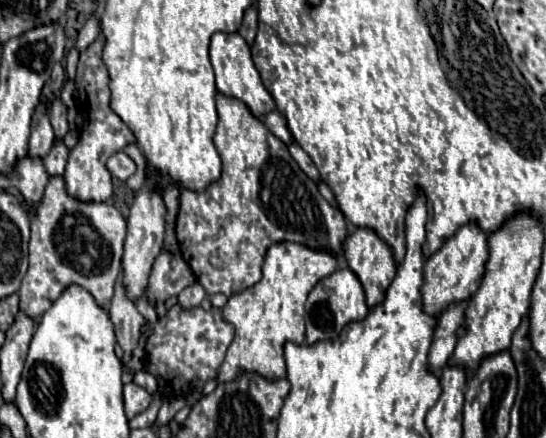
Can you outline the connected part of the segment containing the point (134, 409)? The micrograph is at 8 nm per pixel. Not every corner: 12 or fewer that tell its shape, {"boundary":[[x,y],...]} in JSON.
{"boundary":[[127,383],[123,387],[129,419],[153,401],[149,391]]}

